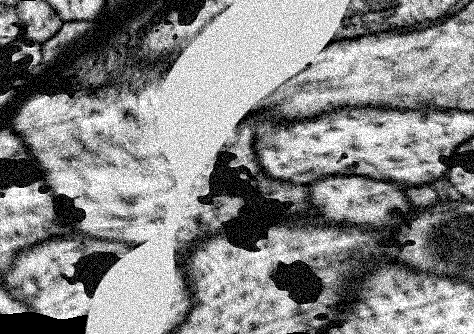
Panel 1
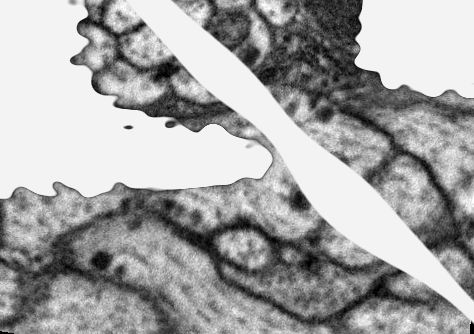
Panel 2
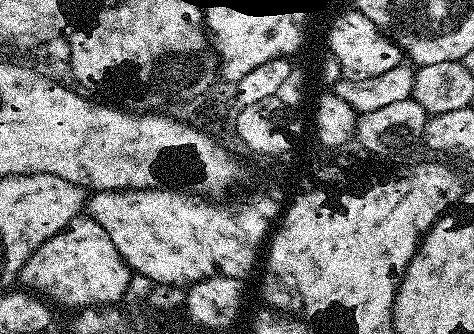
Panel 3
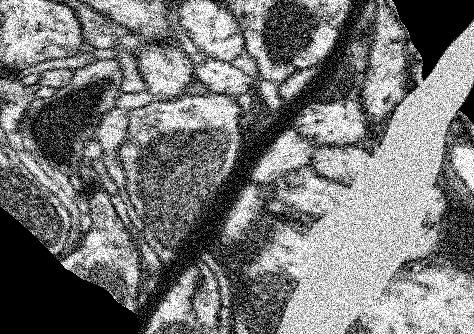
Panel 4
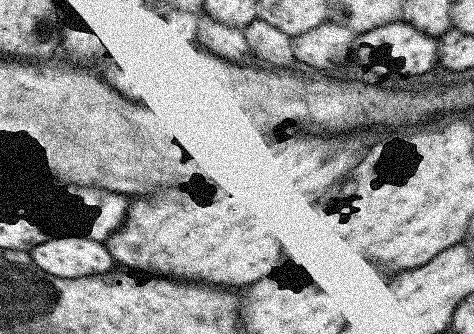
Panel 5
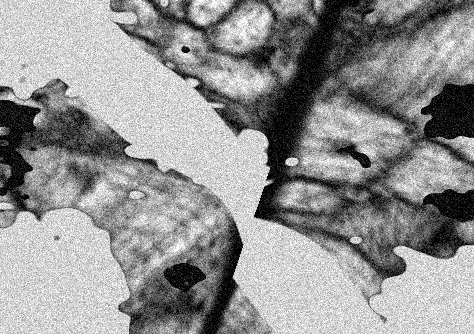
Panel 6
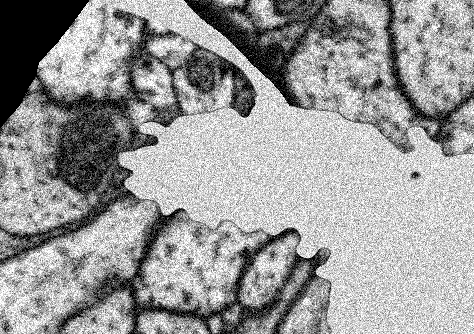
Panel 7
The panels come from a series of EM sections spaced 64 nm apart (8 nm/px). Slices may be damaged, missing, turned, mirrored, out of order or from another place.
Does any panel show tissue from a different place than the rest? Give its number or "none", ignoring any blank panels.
4

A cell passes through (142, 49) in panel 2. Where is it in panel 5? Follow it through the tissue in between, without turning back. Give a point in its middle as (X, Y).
(227, 4)

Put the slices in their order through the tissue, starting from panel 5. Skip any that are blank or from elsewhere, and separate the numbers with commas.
5, 1, 3, 7, 6, 2

